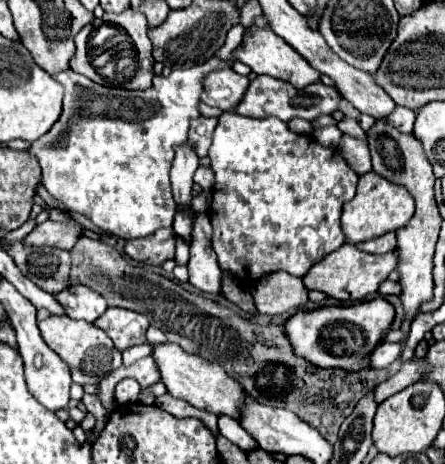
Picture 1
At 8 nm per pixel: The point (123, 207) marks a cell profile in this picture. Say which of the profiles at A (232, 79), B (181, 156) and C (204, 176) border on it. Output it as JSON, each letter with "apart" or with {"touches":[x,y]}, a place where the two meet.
{"A":{"touches":[204,79]},"B":{"touches":[170,169]},"C":"apart"}

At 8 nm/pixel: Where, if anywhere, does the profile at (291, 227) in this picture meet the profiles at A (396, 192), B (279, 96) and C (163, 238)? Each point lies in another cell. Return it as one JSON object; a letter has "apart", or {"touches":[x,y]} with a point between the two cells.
{"A":{"touches":[342,210]},"B":{"touches":[259,117]},"C":"apart"}

